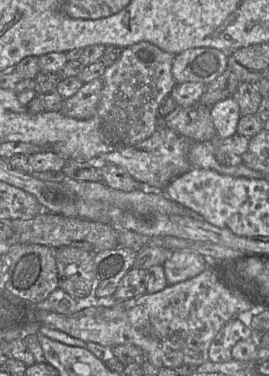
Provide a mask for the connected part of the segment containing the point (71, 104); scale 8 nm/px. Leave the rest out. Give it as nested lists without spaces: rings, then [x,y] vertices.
[[[101,78],[85,83],[73,96],[66,99],[60,112],[70,118],[85,120],[96,115],[103,81]]]

